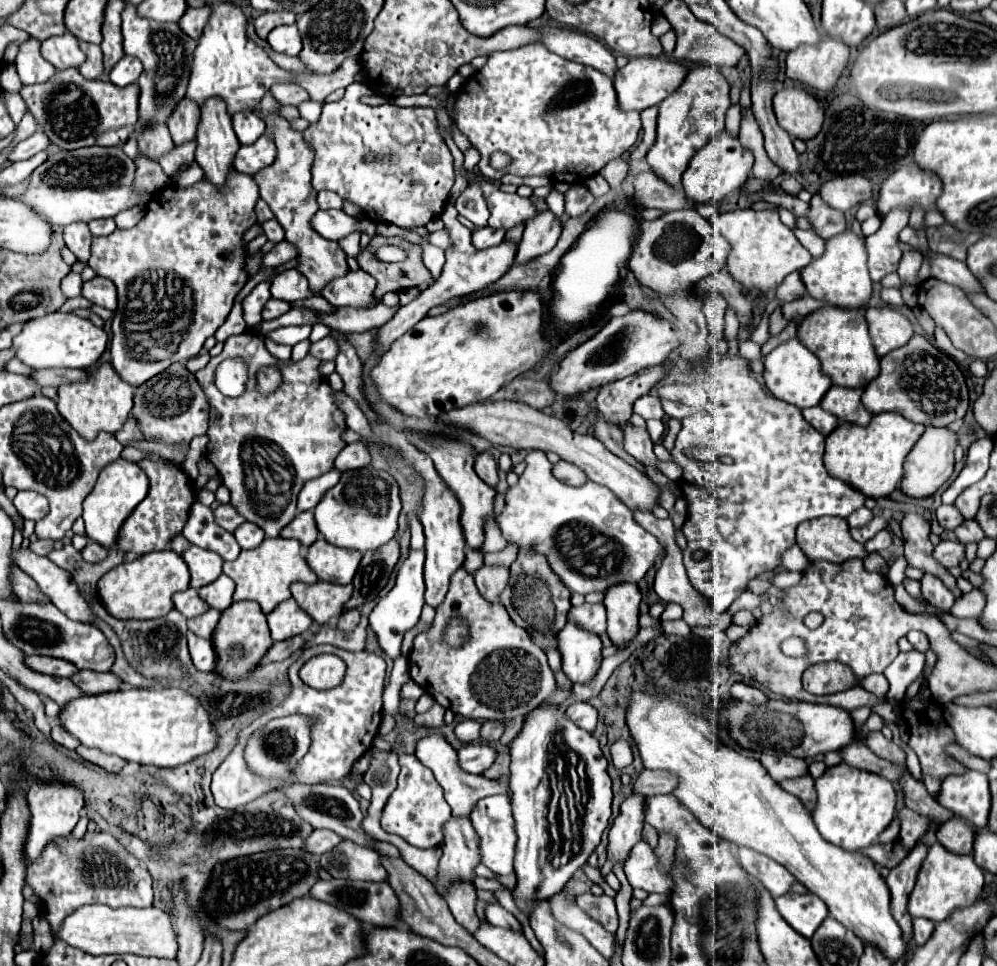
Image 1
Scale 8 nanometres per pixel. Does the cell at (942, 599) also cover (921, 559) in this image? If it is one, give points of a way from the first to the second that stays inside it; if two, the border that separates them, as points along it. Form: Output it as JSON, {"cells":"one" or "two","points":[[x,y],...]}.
{"cells":"two","points":[[925,573],[930,573],[941,579],[958,598]]}

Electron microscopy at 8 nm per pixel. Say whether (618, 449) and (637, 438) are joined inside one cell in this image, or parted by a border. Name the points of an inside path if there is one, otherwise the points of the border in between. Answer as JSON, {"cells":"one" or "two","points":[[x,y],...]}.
{"cells":"two","points":[[623,430],[625,451],[627,451],[627,453],[630,453],[639,463],[642,463],[642,466],[646,467]]}

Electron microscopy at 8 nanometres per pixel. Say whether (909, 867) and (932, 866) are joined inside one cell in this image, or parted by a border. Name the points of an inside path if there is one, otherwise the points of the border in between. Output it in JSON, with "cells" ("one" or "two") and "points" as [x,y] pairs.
{"cells":"two","points":[[912,917],[907,909],[909,895],[915,888],[917,875],[921,870],[925,857],[927,857],[928,848]]}

